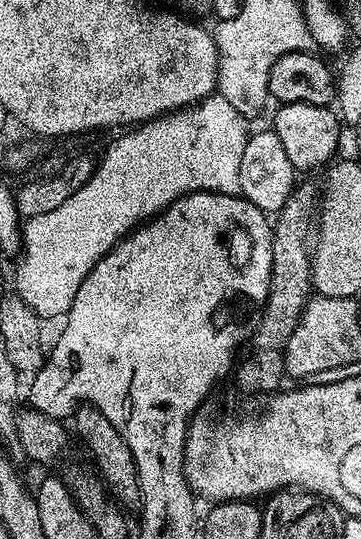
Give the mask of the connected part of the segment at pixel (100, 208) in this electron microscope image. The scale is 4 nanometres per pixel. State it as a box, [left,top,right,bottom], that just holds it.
[16,94,251,318]

